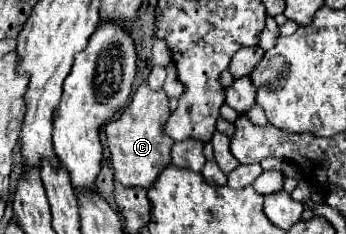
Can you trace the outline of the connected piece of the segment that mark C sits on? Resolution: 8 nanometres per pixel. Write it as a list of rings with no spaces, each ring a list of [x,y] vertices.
[[[147,83],[139,85],[135,95],[131,97],[129,107],[117,121],[109,121],[105,125],[107,145],[111,153],[111,165],[115,169],[115,179],[123,185],[139,185],[149,189],[159,173],[171,163],[171,147],[173,139],[165,135],[163,127],[171,109],[167,105],[167,95],[163,89],[153,91]]]

